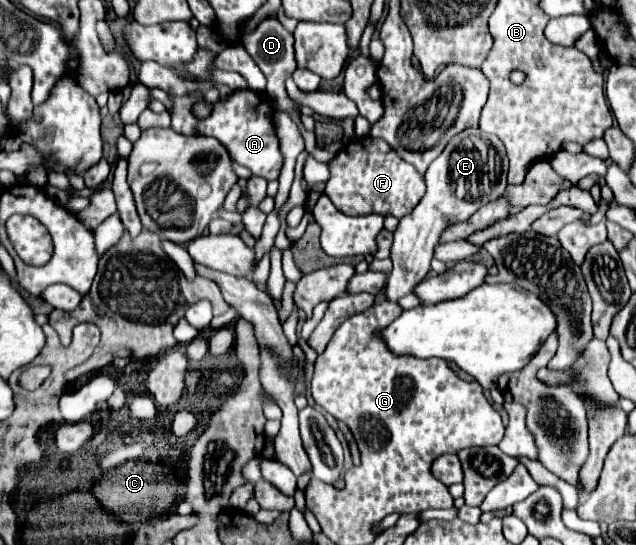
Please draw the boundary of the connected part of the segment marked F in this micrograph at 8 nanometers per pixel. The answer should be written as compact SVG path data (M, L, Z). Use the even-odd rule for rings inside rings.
M361 137L347 143L329 163L329 179L325 187L327 197L345 215L381 213L397 219L405 217L425 195L425 181L413 165L405 163L389 145L379 137Z

